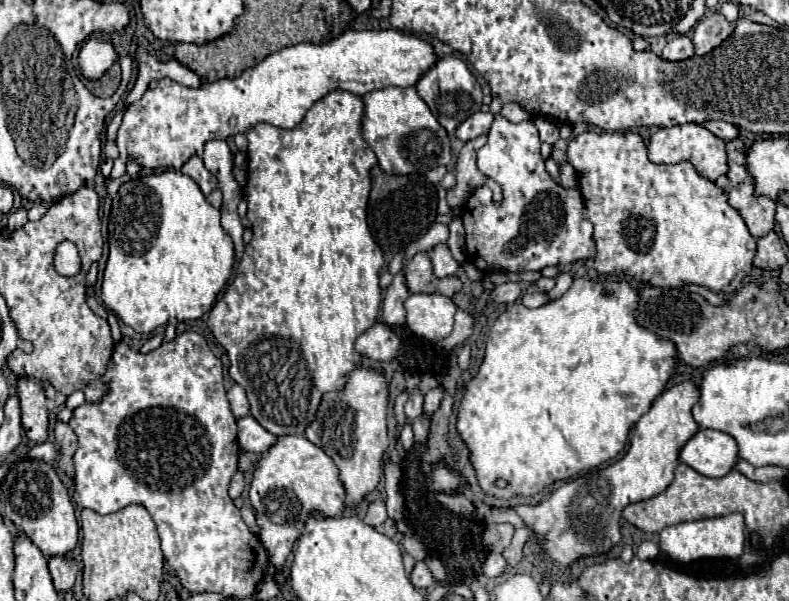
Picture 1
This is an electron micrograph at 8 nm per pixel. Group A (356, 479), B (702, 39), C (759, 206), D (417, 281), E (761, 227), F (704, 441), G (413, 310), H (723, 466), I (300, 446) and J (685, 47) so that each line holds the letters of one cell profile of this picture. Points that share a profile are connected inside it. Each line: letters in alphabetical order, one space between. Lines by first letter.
A
B
C E
D
F H
G
I
J

